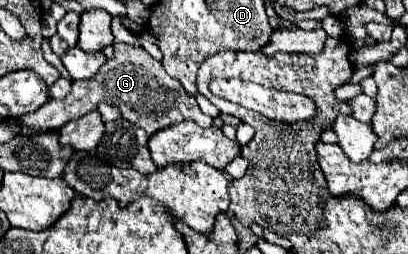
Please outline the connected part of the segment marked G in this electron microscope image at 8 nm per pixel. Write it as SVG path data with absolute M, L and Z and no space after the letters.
M114 41L112 47L114 47L114 57L108 59L100 67L100 71L94 75L94 79L74 81L72 91L68 93L66 99L62 99L62 101L52 99L44 107L40 107L38 111L28 113L28 115L20 115L16 119L18 133L28 137L28 135L56 131L56 129L64 127L66 123L80 119L86 113L94 111L100 103L116 105L122 111L124 119L128 119L136 127L142 127L148 135L152 135L164 127L170 127L174 123L186 121L186 119L192 119L200 127L212 125L212 117L208 117L200 111L196 99L192 95L188 95L184 91L184 87L180 87L180 81L172 79L164 71L160 61L152 59L142 47L134 47L130 43Z

